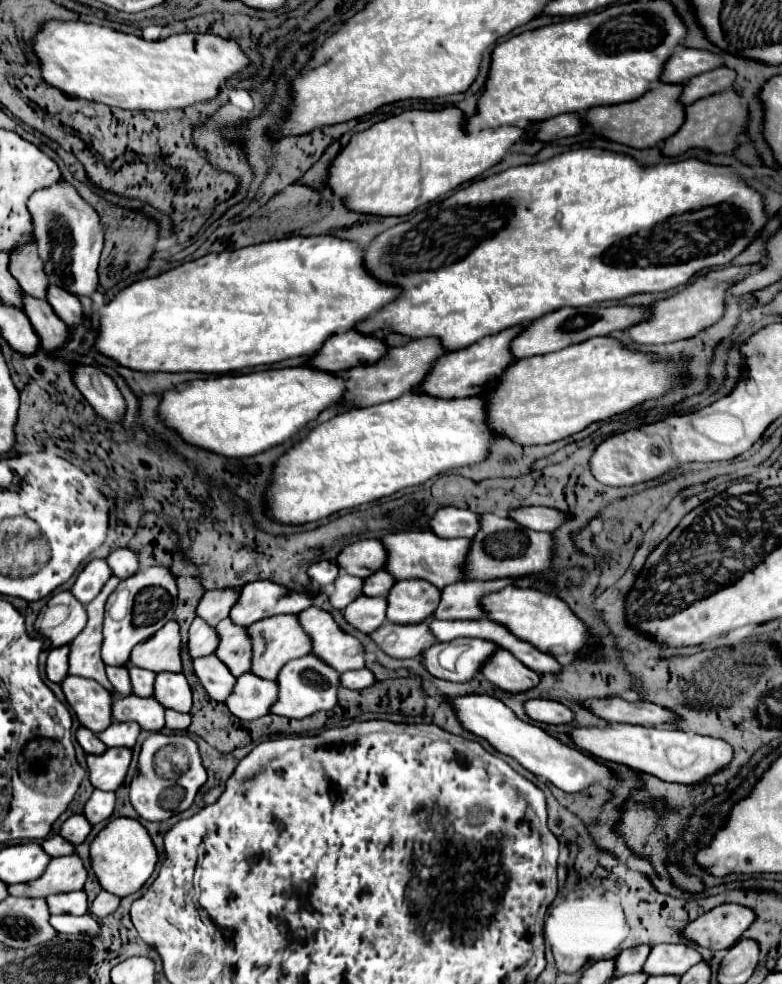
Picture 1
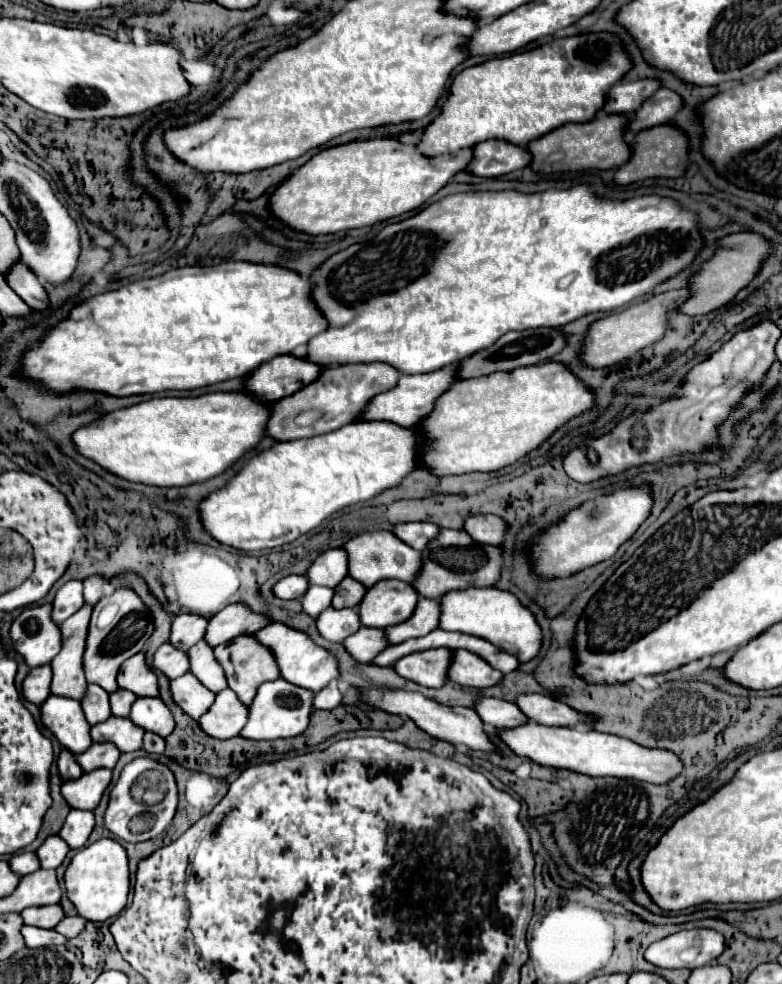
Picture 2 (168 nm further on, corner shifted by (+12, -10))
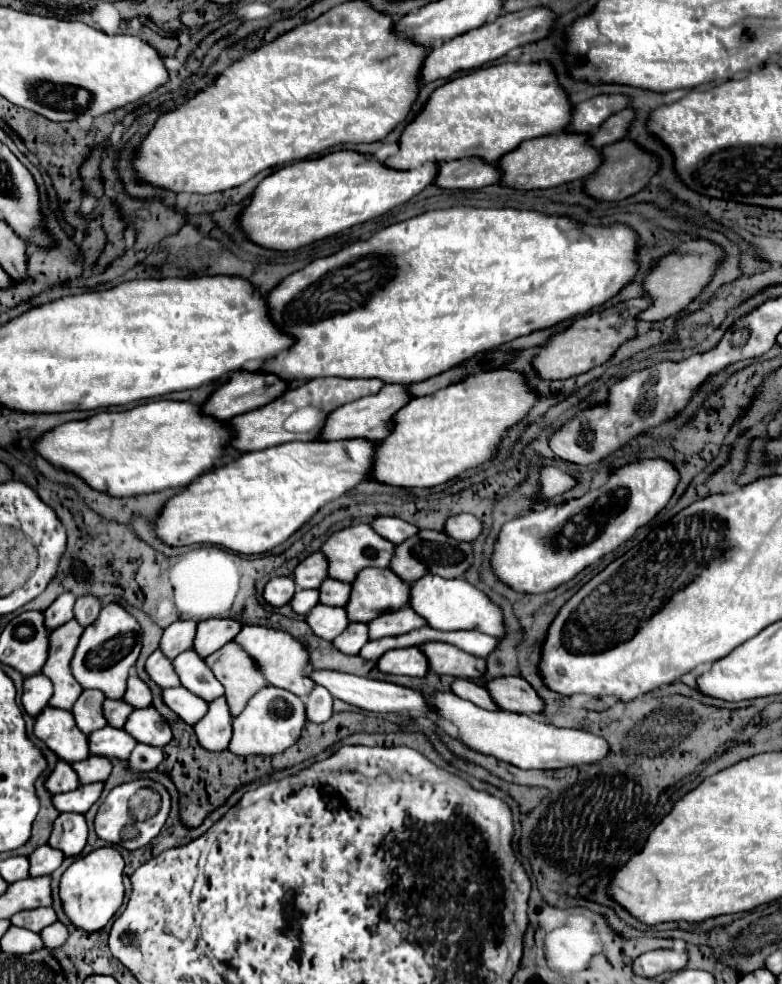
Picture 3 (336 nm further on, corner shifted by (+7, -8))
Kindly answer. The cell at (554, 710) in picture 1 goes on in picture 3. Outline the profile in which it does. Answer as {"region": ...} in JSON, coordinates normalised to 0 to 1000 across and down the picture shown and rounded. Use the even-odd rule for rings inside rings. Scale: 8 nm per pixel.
{"region":[[[582,690],[577,694],[577,702],[590,708],[590,710],[597,710],[602,714],[607,714],[610,718],[618,718],[618,721],[636,721],[636,716],[628,712],[625,704],[620,702],[620,698],[605,694],[605,692],[595,692],[595,690]]]}

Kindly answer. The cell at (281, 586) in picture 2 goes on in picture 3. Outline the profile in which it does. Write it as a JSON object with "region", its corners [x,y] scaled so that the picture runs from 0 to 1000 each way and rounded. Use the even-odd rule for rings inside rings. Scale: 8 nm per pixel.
{"region":[[[352,586],[339,595],[336,609],[349,617],[359,617],[372,611],[375,603],[377,603],[377,592],[372,590],[372,586]]]}

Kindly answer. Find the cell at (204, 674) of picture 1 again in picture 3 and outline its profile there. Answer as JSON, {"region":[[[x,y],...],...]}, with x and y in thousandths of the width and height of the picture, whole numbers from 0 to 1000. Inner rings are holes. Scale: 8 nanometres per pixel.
{"region":[[[221,698],[208,702],[208,712],[211,716],[231,729],[239,737],[249,737],[262,725],[265,725],[265,714],[257,712],[257,708],[242,704],[234,698]]]}

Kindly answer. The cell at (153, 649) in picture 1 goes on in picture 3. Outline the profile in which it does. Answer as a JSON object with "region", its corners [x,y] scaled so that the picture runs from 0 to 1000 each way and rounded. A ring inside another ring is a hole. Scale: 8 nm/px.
{"region":[[[175,686],[162,690],[162,704],[157,706],[157,710],[170,718],[170,721],[185,721],[193,718],[193,702],[188,698],[188,694],[183,694]]]}

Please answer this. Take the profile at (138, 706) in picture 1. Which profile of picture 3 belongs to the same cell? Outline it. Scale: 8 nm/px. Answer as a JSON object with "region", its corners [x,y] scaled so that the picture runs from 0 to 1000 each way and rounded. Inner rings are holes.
{"region":[[[139,737],[114,747],[114,765],[137,771],[160,771],[173,757],[175,753],[170,753],[165,745],[160,745],[157,741],[145,741]]]}

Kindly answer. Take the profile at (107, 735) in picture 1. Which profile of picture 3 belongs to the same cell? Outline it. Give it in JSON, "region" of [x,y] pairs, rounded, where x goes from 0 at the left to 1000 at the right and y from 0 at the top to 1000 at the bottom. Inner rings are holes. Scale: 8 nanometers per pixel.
{"region":[[[121,767],[111,769],[109,773],[93,775],[91,779],[98,786],[104,798],[114,798],[114,796],[124,796],[124,794],[132,796],[132,794],[137,794],[137,790],[142,786],[142,773],[134,769],[121,769]]]}

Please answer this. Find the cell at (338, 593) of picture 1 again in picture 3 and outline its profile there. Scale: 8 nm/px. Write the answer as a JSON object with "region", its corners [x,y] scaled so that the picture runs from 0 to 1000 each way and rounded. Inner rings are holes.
{"region":[[[395,599],[395,601],[377,601],[375,611],[372,611],[370,615],[372,615],[372,619],[375,619],[377,623],[393,625],[405,613],[408,613],[405,601],[403,601],[403,599]]]}

